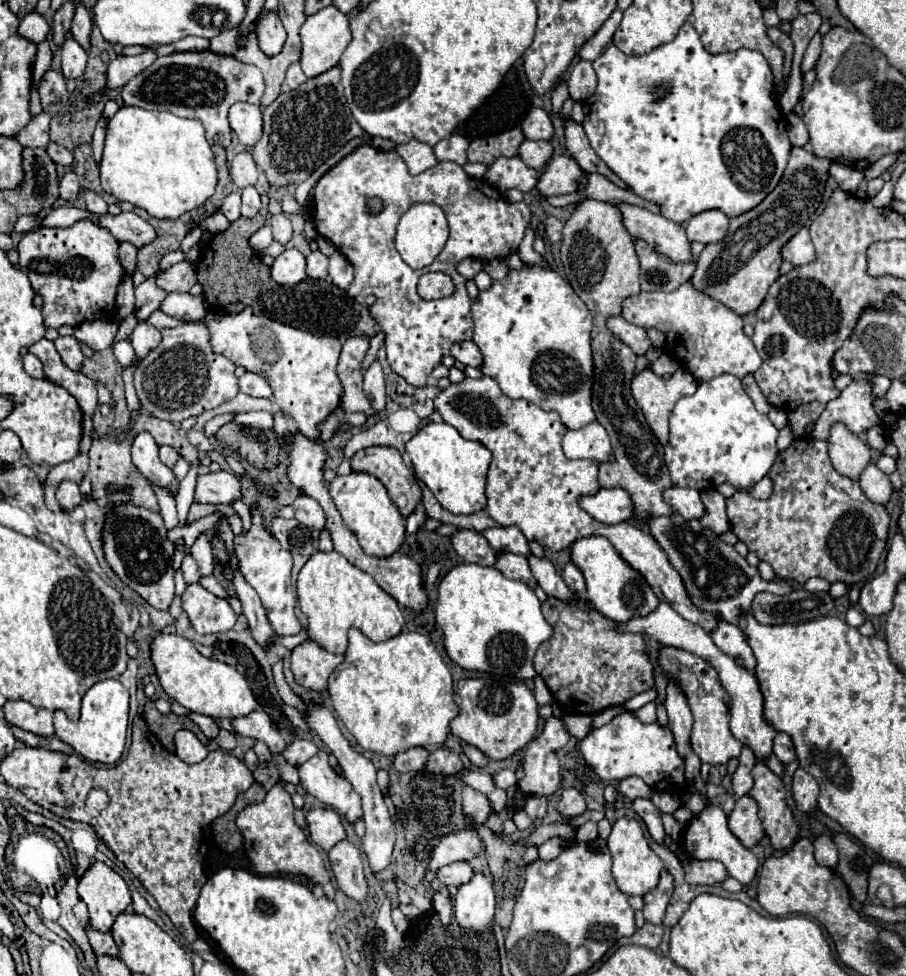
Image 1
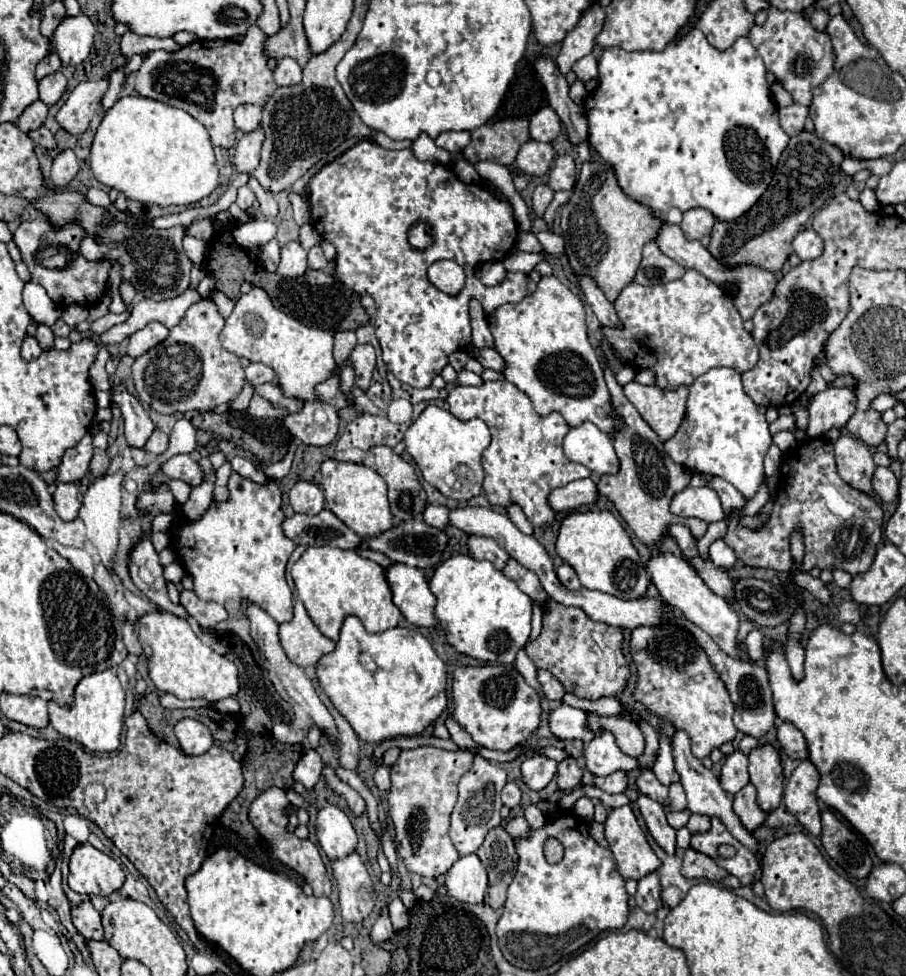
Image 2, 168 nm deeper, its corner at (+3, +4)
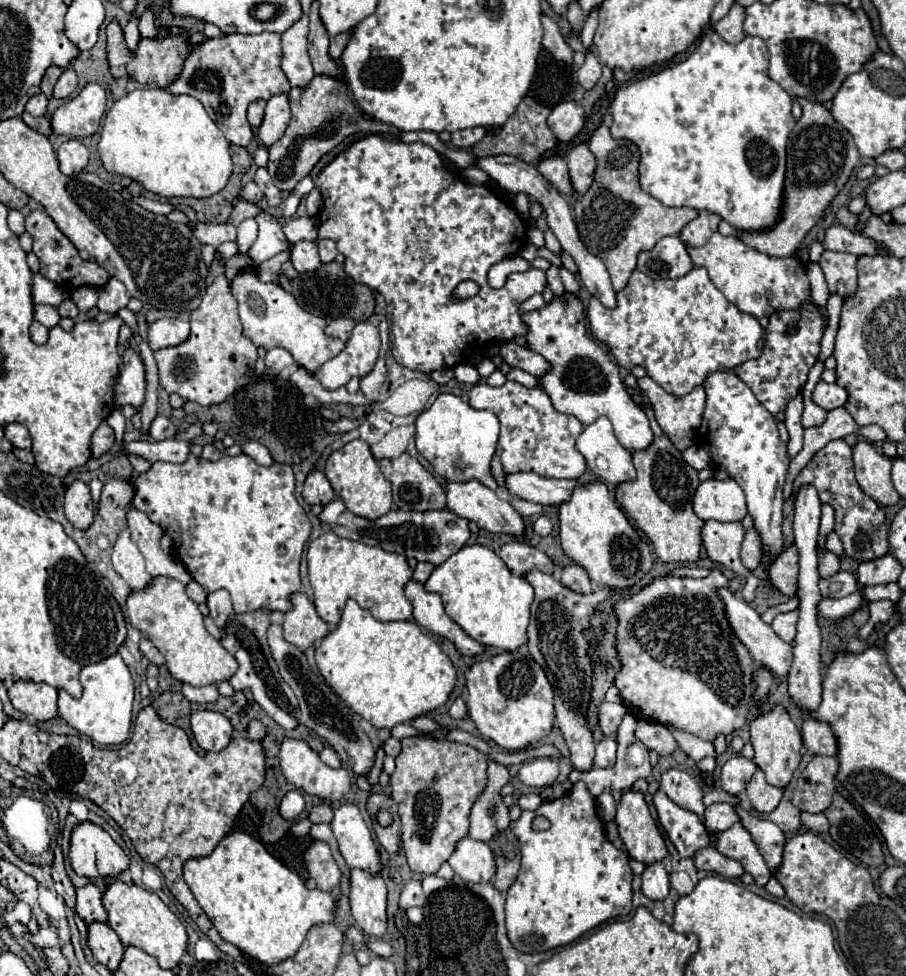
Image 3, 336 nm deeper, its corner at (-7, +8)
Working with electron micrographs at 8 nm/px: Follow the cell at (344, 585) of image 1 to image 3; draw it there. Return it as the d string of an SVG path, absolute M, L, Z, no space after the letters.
M333 532L321 534L309 544L307 570L315 596L317 614L329 624L339 624L343 604L353 598L365 610L369 610L379 622L413 620L413 606L403 594L403 586L409 582L413 570L401 554L391 554L379 546L367 546L353 540L343 540Z

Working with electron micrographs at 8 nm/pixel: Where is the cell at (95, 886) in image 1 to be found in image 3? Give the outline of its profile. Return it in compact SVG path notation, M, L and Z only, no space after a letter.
M91 822L79 824L71 834L71 866L77 876L119 876L129 868L129 858L119 844Z

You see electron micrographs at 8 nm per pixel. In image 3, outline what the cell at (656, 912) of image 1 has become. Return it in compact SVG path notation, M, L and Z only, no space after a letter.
M661 862L649 864L641 880L643 880L643 894L649 900L665 900L669 896L669 874L665 872Z

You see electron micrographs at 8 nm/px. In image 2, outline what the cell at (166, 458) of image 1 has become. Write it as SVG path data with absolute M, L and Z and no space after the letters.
M155 430L147 444L145 444L145 452L153 452L153 454L163 454L169 446L169 436L163 432L163 430Z

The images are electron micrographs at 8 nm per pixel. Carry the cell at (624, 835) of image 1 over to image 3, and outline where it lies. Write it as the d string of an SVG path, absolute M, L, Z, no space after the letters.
M641 792L623 794L617 806L615 822L619 826L619 836L625 844L625 850L633 860L655 864L667 856L663 836L651 818Z

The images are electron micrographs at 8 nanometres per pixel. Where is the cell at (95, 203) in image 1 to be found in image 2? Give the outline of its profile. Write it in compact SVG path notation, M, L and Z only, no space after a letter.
M91 188L91 190L87 192L87 198L89 198L91 204L97 204L97 206L109 206L109 204L111 204L107 192L103 192L101 188Z

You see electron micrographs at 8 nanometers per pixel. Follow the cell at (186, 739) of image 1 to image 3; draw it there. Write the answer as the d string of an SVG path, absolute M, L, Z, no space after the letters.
M201 710L191 716L191 730L195 736L195 742L205 750L205 752L219 752L223 750L229 740L231 740L231 724L229 720L211 710Z

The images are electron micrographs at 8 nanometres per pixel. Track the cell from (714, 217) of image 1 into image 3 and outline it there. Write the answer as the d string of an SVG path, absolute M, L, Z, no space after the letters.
M701 212L695 220L691 220L683 230L681 230L681 240L689 246L703 246L713 232L717 232L717 224L721 218L713 212Z

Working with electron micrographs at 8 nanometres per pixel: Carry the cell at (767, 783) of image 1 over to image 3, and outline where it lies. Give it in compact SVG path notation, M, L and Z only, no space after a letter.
M775 706L769 714L761 714L751 724L751 744L755 748L755 764L763 770L767 782L777 788L787 788L793 770L797 770L801 760L801 734L793 724L783 706Z

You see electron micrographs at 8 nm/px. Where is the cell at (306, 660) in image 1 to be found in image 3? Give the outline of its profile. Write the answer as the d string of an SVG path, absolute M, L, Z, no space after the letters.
M297 592L291 596L293 608L285 612L285 622L283 622L283 636L287 642L299 646L301 650L307 650L315 646L323 636L327 636L329 626L317 616L313 602L303 594Z

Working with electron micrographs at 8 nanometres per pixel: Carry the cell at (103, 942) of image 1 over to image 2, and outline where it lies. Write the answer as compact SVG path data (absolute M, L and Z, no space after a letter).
M83 900L79 908L71 908L71 918L79 934L83 934L87 940L103 940L101 916L89 900Z

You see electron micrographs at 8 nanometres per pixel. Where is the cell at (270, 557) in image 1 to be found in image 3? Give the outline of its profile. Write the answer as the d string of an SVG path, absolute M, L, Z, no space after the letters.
M193 454L187 458L187 462L183 464L169 464L169 462L155 462L151 466L149 472L137 476L135 480L135 496L131 506L145 512L149 516L151 522L157 522L171 538L173 538L173 548L179 556L179 560L185 564L185 568L191 572L191 576L203 586L203 590L215 592L215 590L227 590L231 594L233 600L233 608L237 614L243 612L251 612L251 610L279 610L279 612L287 612L291 610L291 596L301 588L301 578L299 578L299 562L301 562L301 554L305 548L305 542L309 540L311 534L311 522L307 518L307 512L299 506L297 498L295 498L295 478L293 478L293 470L289 464L273 464L269 468L259 466L253 458L249 458L247 454L239 454L235 458L231 456L221 456L217 462L207 462L207 460L197 460Z

